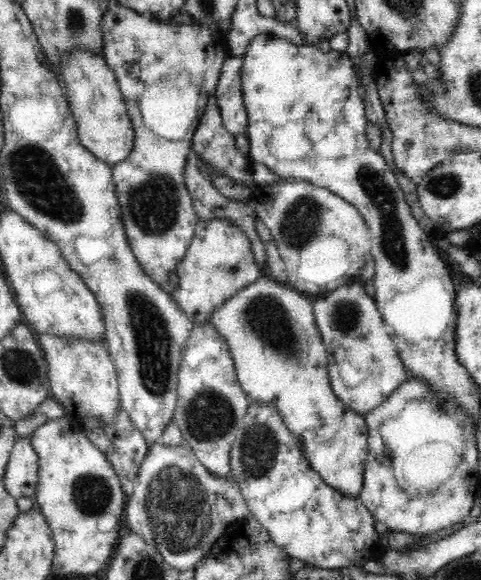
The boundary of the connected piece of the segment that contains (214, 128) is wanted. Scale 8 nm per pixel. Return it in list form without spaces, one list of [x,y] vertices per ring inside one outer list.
[[[214,95],[208,96],[208,103],[204,115],[200,121],[200,125],[196,127],[192,141],[193,155],[202,158],[208,166],[212,166],[212,170],[216,174],[222,174],[222,176],[228,176],[236,180],[236,182],[242,182],[242,184],[248,186],[248,191],[256,192],[258,190],[252,177],[253,162],[249,161],[250,156],[248,154],[239,152],[235,144],[235,136],[224,128],[220,108]]]

